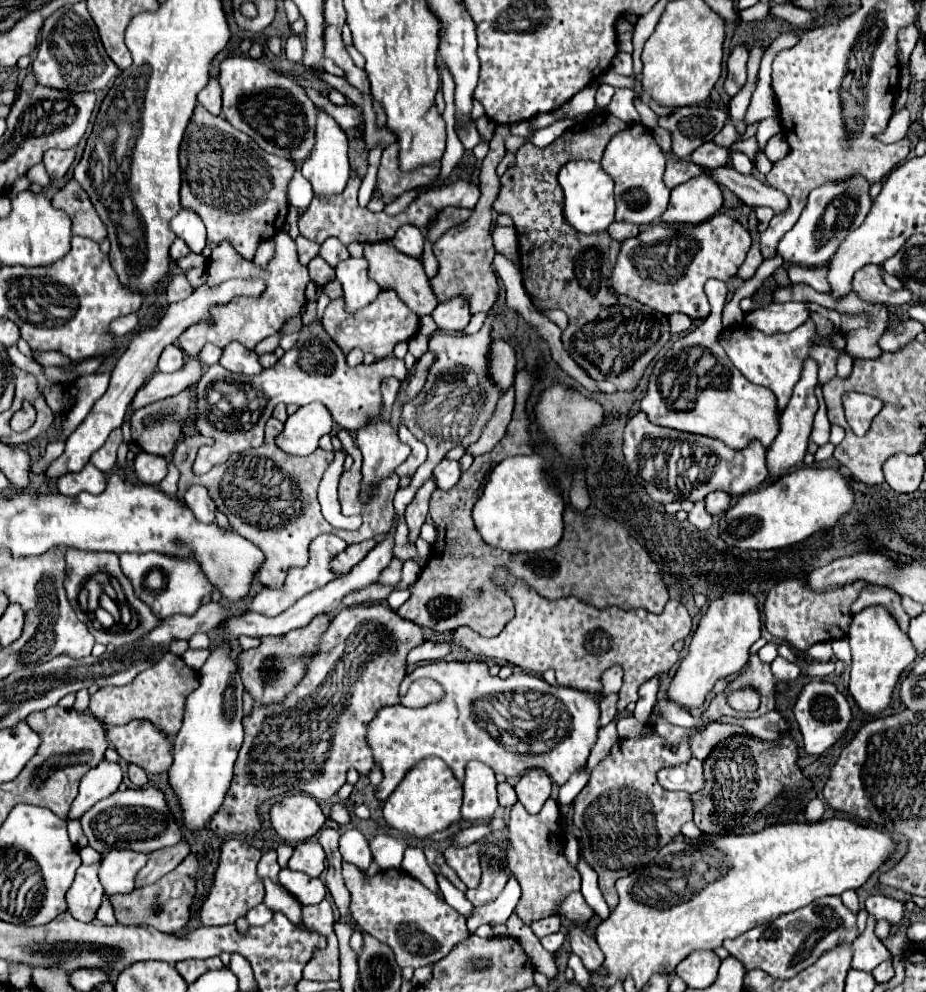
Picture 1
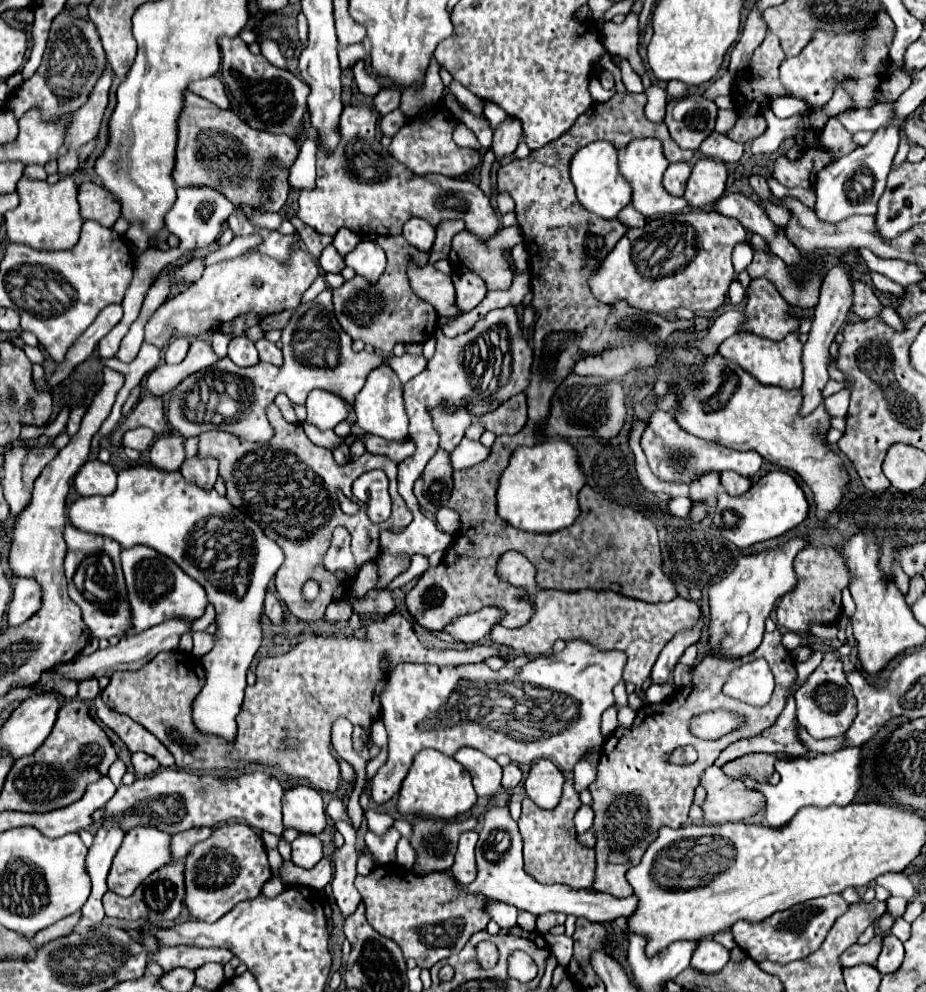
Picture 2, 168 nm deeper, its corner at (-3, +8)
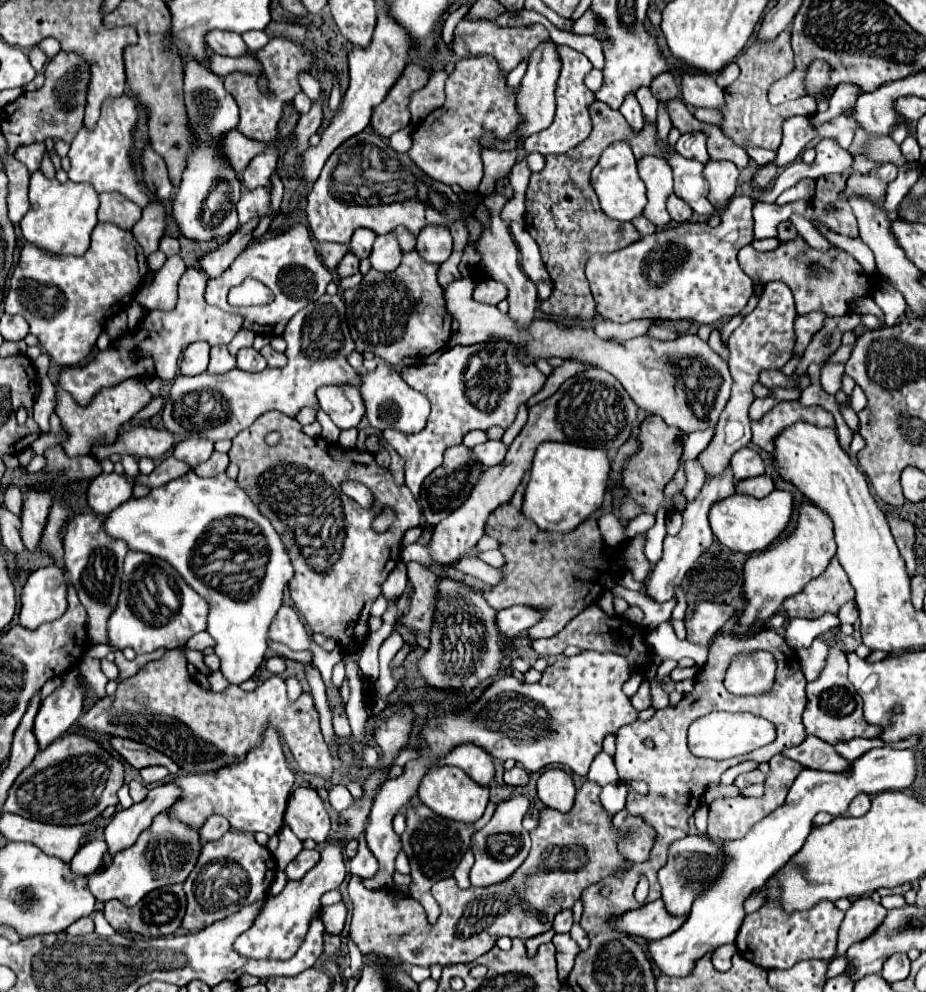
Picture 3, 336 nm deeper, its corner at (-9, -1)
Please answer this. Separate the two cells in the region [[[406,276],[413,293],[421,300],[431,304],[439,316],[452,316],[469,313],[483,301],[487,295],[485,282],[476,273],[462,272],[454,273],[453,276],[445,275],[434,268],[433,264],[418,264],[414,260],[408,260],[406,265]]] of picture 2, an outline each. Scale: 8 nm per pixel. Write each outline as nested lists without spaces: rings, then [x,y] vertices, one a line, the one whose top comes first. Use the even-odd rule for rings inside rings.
[[[408,260],[406,276],[413,293],[431,304],[439,316],[460,314],[456,306],[452,276],[441,273],[429,262],[418,264],[414,260]]]
[[[468,271],[461,274],[454,273],[452,282],[456,296],[456,306],[460,314],[469,313],[469,311],[475,309],[477,304],[481,303],[487,295],[485,282],[476,273]]]

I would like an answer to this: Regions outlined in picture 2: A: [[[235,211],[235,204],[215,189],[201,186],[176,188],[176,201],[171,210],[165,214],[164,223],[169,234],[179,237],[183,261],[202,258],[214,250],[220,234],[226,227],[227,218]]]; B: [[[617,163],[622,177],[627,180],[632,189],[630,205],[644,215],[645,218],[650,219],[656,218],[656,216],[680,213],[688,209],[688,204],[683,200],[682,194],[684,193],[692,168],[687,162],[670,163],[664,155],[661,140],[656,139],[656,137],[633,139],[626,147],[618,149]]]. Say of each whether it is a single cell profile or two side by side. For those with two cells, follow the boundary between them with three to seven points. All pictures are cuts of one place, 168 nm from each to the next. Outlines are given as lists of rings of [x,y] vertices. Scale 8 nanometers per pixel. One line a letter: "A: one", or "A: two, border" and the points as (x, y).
A: one
B: two, border (670, 163), (664, 170), (661, 182), (669, 192), (681, 196)

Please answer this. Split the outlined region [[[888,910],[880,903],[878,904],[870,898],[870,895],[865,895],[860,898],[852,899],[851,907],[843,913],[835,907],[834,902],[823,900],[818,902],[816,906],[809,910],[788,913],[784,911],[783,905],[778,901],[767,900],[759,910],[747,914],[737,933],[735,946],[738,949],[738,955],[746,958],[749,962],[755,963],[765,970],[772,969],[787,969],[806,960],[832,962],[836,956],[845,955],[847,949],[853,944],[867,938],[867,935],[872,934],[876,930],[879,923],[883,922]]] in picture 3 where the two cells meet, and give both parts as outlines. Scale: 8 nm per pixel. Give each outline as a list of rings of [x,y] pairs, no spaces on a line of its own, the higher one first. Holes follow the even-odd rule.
[[[865,895],[852,899],[851,907],[845,911],[845,917],[839,927],[836,956],[845,955],[853,944],[867,938],[883,922],[888,910]]]
[[[767,900],[759,910],[747,914],[737,933],[735,946],[738,955],[746,958],[749,962],[755,963],[765,970],[787,969],[806,960],[832,962],[836,958],[836,946],[838,941],[838,931],[841,927],[845,914],[835,907],[834,902],[823,900],[809,910],[788,913],[784,911],[783,905],[778,901]]]

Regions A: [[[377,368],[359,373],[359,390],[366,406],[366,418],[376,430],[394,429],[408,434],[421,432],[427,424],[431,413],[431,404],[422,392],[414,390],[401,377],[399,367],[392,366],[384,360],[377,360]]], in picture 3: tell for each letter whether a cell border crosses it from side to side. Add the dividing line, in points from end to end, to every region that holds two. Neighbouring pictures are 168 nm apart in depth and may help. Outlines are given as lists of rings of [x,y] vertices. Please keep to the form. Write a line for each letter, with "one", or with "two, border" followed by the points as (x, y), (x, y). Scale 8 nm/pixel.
A: one

